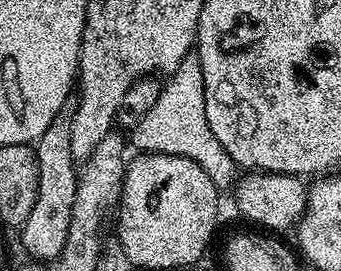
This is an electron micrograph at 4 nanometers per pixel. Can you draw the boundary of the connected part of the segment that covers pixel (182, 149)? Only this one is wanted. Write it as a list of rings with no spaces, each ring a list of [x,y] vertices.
[[[194,52],[162,82],[162,91],[155,106],[129,131],[128,142],[133,149],[135,146],[135,151],[144,154],[167,154],[196,160],[196,164],[204,168],[208,180],[212,180],[212,184],[216,184],[222,192],[229,191],[240,174],[232,156],[224,152],[224,144],[220,144],[212,128],[208,128],[208,116],[204,113],[204,72]]]

